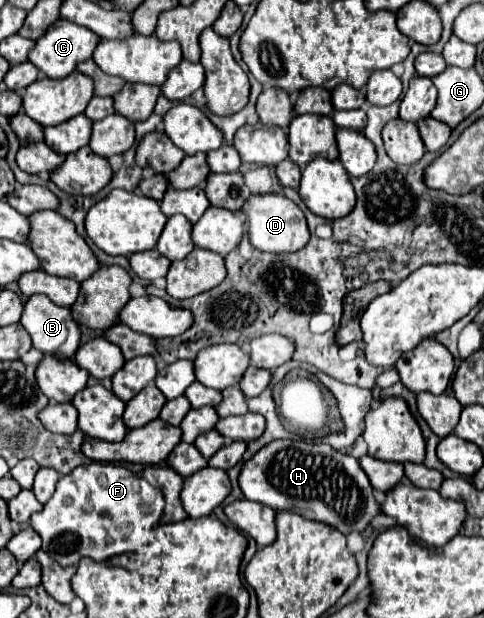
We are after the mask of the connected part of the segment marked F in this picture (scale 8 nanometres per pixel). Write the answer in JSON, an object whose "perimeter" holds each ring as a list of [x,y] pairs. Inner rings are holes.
{"perimeter":[[[91,462],[75,468],[57,482],[57,490],[41,512],[31,516],[31,528],[41,536],[41,550],[47,552],[61,566],[77,566],[83,558],[103,562],[111,556],[133,552],[137,546],[149,544],[151,532],[159,526],[163,516],[163,494],[153,488],[143,476],[135,476],[131,470],[119,464]]]}

